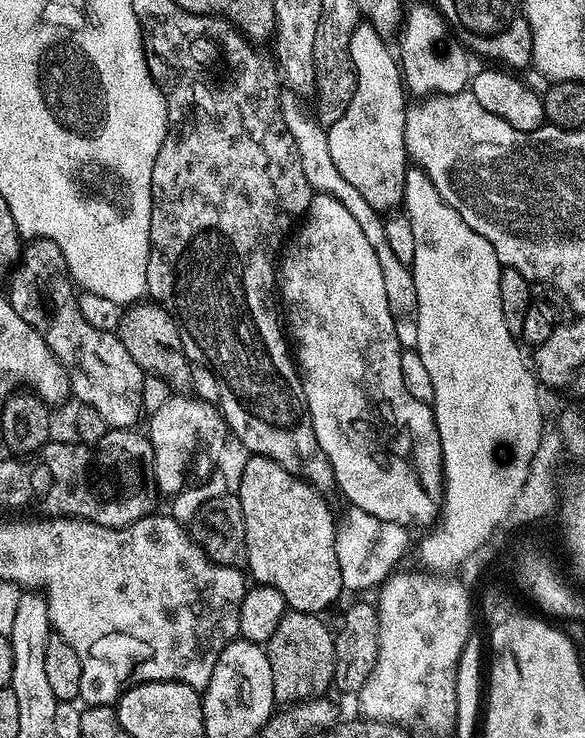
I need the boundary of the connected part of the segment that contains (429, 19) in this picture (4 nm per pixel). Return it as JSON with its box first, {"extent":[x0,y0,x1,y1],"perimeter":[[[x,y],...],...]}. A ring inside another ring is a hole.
{"extent":[398,3,469,94],"perimeter":[[[431,3],[416,4],[405,11],[398,29],[400,48],[398,63],[400,74],[404,77],[404,86],[409,93],[447,94],[462,92],[469,87],[468,72],[469,53],[463,44],[450,31],[450,25]]]}

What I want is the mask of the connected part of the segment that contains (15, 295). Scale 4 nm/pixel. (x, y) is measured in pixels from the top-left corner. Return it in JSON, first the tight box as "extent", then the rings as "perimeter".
{"extent":[6,239,146,429],"perimeter":[[[29,239],[23,245],[19,265],[12,269],[6,283],[8,283],[6,295],[12,308],[18,310],[18,314],[22,314],[22,318],[26,318],[26,322],[38,330],[38,334],[42,334],[46,346],[56,355],[58,362],[66,370],[71,395],[77,396],[81,405],[98,410],[98,414],[102,414],[109,429],[131,429],[135,425],[132,423],[139,418],[140,412],[142,413],[142,386],[146,373],[138,366],[138,362],[134,362],[134,358],[130,358],[130,350],[122,346],[116,332],[94,330],[94,326],[90,326],[90,322],[82,318],[80,301],[74,292],[72,296],[74,281],[68,274],[66,258],[62,250],[58,250],[58,246],[54,246],[54,242],[49,240]]]}

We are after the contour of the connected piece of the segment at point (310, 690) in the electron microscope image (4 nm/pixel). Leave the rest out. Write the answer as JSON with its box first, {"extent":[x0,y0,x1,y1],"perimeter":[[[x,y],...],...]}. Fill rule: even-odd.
{"extent":[266,611,336,706],"perimeter":[[[285,611],[283,618],[278,622],[278,630],[274,630],[274,634],[268,639],[266,651],[274,678],[274,698],[281,705],[291,706],[299,704],[302,700],[323,697],[327,693],[324,691],[333,687],[336,678],[336,642],[333,629],[328,629],[320,619],[319,615],[311,612]]]}

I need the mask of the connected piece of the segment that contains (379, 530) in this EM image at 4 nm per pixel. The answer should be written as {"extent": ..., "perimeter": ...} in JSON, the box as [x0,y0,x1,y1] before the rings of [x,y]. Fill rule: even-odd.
{"extent":[336,507,409,593],"perimeter":[[[349,507],[347,511],[344,517],[339,517],[336,526],[336,553],[342,582],[349,593],[364,592],[372,587],[375,589],[397,571],[399,564],[396,563],[408,548],[409,529],[402,524],[382,522],[382,518],[366,514],[366,510]]]}

